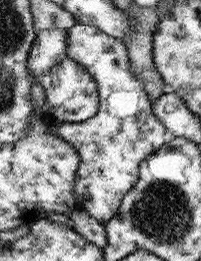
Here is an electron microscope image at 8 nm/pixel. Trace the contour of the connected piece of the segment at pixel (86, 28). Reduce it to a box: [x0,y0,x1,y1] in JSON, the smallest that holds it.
[48,24,171,224]

